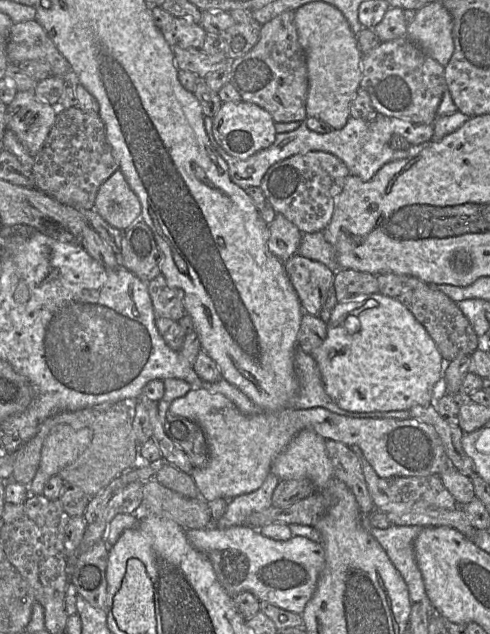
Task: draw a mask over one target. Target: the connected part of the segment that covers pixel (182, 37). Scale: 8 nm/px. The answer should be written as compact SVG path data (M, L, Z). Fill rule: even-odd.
M173 17L170 22L161 28L161 32L172 46L200 49L207 32L199 25L183 18Z

